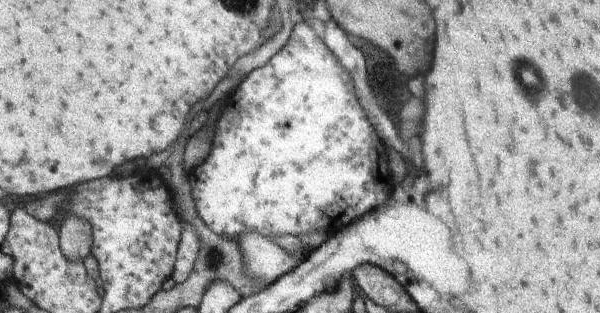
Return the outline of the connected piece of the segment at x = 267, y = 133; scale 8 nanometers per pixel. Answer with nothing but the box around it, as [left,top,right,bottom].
[190,20,392,240]

